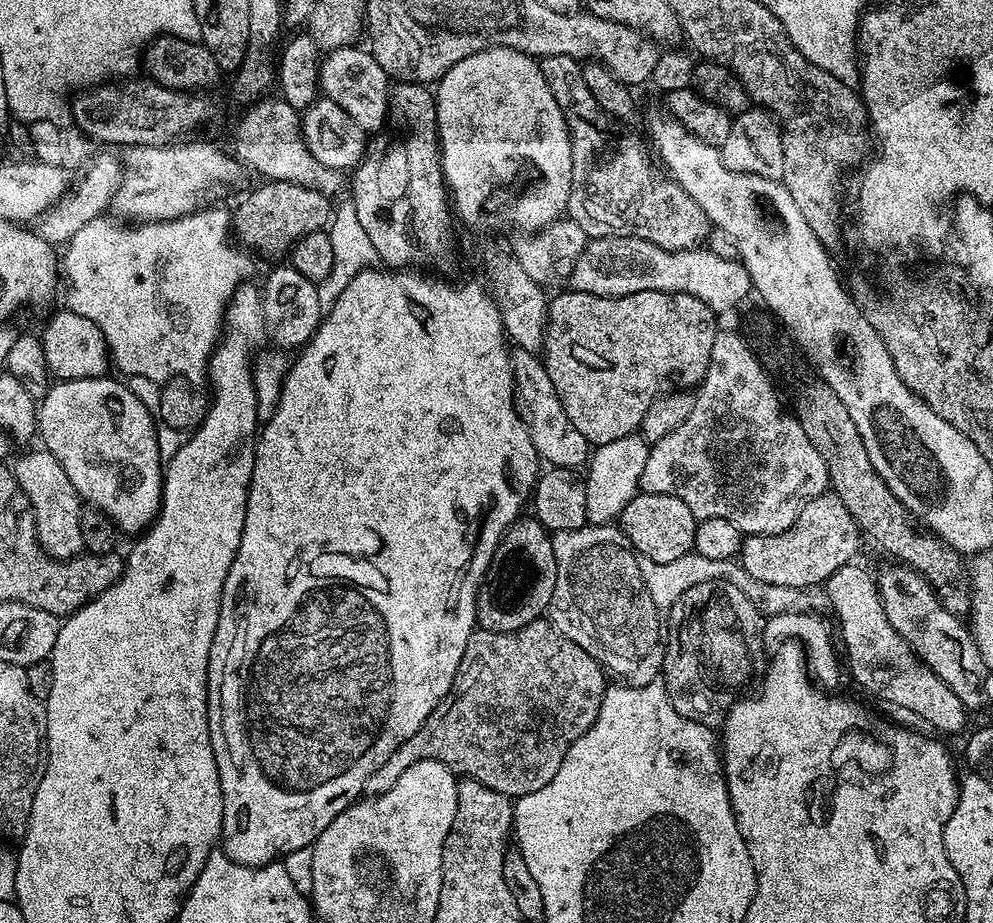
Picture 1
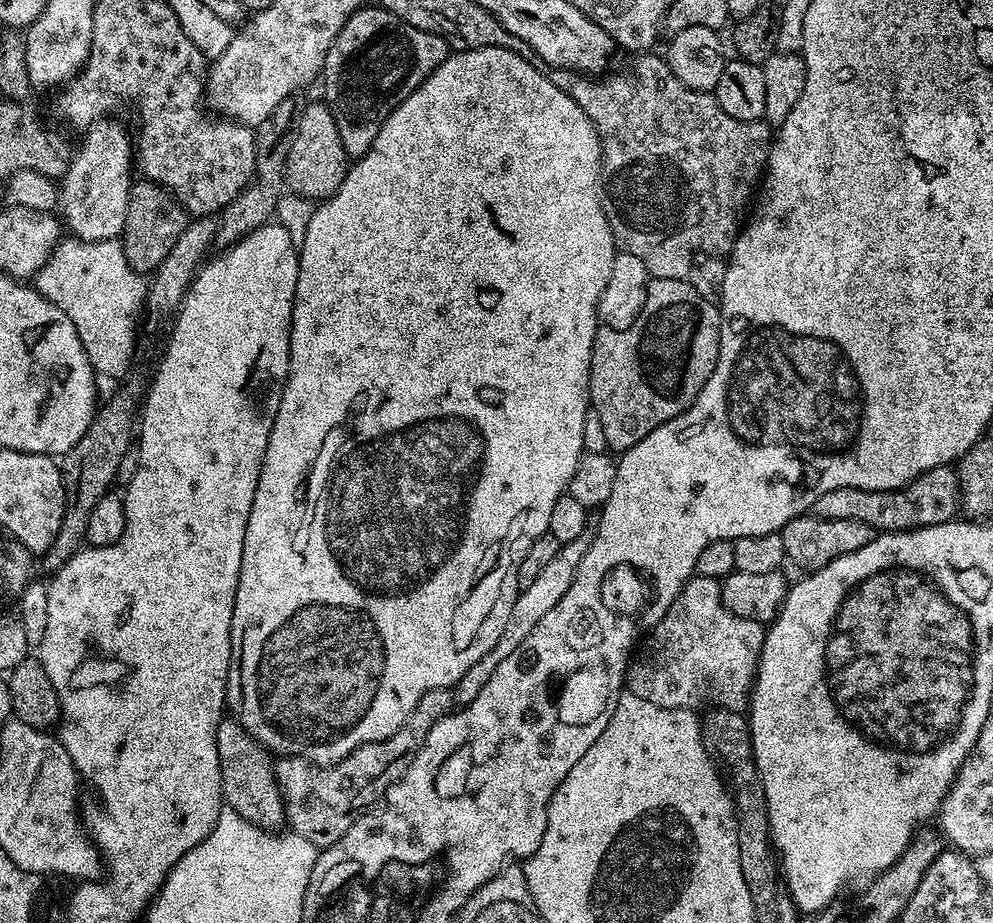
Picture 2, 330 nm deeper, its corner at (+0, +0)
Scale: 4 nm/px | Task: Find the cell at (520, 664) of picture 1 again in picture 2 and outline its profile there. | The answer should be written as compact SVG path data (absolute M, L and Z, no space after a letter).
M431 688L414 706L410 718L390 738L358 746L337 764L319 765L298 756L277 759L274 764L276 781L284 796L284 818L295 835L306 838L317 850L329 848L359 816L375 809L385 799L392 785L414 762L418 750L426 742L426 734L434 730L439 720L454 708L454 696L449 689Z

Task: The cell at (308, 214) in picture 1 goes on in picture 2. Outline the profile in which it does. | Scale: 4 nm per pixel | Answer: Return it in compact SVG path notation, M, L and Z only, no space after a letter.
M323 102L308 104L299 109L296 131L292 133L292 145L284 163L284 183L287 191L313 202L323 202L333 196L350 167L350 157L338 138L338 126L334 126L334 114Z

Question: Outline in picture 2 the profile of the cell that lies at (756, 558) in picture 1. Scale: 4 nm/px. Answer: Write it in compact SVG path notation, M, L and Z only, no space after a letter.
M952 466L935 468L918 479L911 480L906 488L894 490L862 490L839 488L826 490L822 498L812 504L811 511L821 520L854 518L854 522L866 522L877 533L909 532L915 528L938 526L953 519L960 508L960 483Z

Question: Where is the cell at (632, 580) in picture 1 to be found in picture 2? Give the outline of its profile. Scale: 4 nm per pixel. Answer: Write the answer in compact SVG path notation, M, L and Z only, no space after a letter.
M693 575L684 584L678 598L651 632L647 633L642 647L629 659L626 688L646 702L663 708L699 709L699 704L719 706L725 712L743 713L750 703L752 685L756 682L756 665L764 645L765 625L758 620L735 616L720 601L721 581Z

